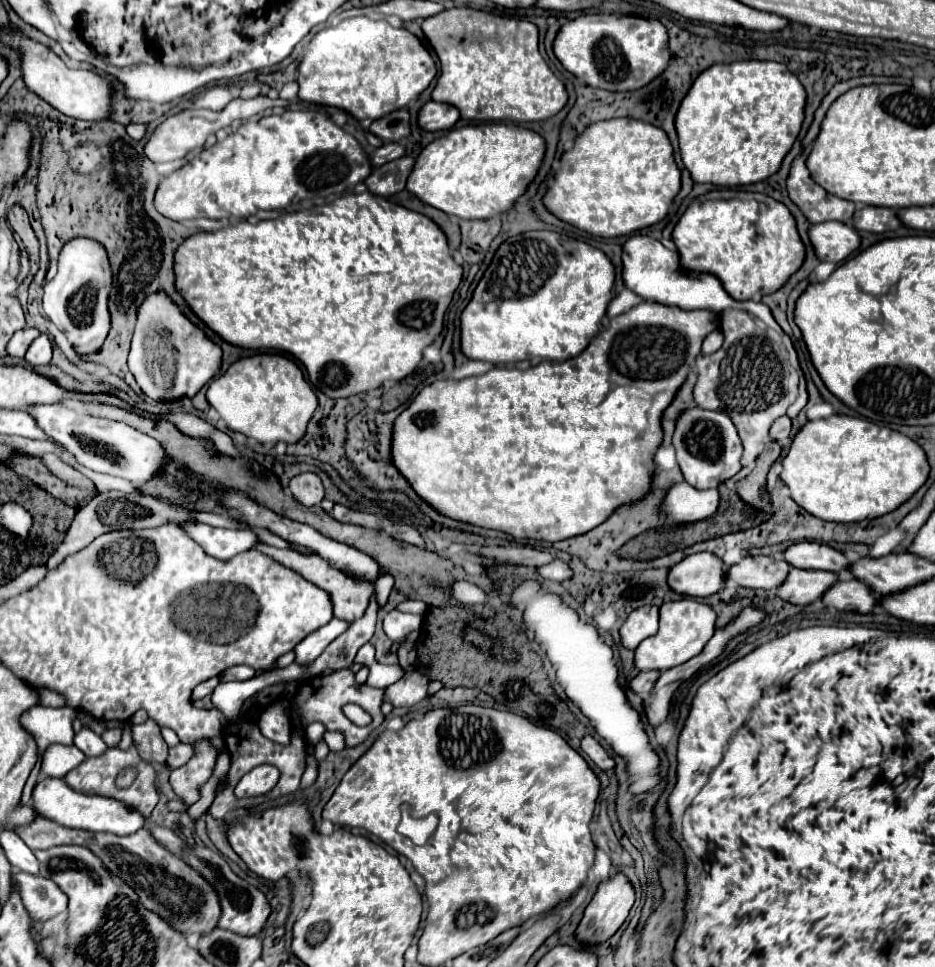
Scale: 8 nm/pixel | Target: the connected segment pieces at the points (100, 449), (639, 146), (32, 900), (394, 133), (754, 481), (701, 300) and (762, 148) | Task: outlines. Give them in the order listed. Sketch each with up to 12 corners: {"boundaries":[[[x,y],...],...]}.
{"boundaries":[[[60,403],[26,411],[78,463],[140,485],[166,455],[126,423]],[[598,121],[544,203],[586,233],[662,221],[680,193],[662,129]],[[16,871],[24,907],[48,921],[68,897],[42,875]],[[398,109],[376,119],[370,131],[382,141],[410,135],[410,113]],[[770,441],[754,471],[736,483],[756,509],[770,509],[766,475],[782,447]],[[634,235],[624,283],[680,309],[742,309],[776,331],[764,303],[736,301],[710,273],[680,269],[676,251]],[[774,61],[718,63],[676,131],[696,183],[774,175],[806,91]]]}

